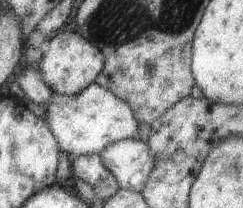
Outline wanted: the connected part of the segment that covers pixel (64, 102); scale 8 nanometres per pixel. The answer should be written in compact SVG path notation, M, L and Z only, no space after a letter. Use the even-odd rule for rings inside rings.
M95 81L73 96L51 94L49 104L39 114L55 137L60 150L69 158L98 154L107 144L125 138L135 139L137 136L138 122L131 107L127 106L127 102L113 96L109 90L95 84Z

